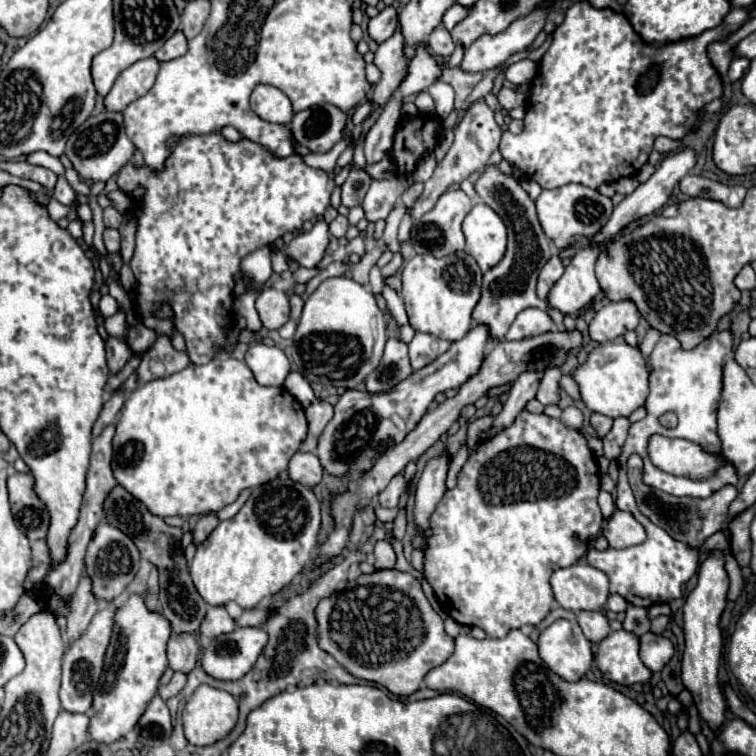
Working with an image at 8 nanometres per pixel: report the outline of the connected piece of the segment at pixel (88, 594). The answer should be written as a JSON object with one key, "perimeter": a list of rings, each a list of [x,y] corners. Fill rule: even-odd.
{"perimeter":[[[86,569],[80,575],[80,583],[78,589],[72,597],[70,603],[70,613],[68,613],[68,631],[66,637],[68,641],[74,641],[74,637],[80,637],[86,629],[86,625],[90,623],[90,617],[94,617],[94,613],[98,611],[100,603],[92,593],[92,579],[88,577]]]}

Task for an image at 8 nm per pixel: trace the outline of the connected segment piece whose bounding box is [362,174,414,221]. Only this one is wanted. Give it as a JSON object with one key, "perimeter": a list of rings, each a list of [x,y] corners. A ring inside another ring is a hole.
{"perimeter":[[[412,174],[391,181],[390,179],[373,180],[364,201],[362,201],[362,209],[366,213],[366,219],[368,221],[386,219],[388,213],[394,209],[398,197],[413,183]]]}

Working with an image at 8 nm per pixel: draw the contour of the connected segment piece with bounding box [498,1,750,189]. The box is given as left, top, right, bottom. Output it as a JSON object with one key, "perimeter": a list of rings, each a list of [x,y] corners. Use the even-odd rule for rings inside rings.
{"perimeter":[[[580,1],[580,3],[572,3],[564,15],[564,21],[556,27],[554,31],[554,41],[550,45],[550,49],[544,53],[540,65],[538,65],[538,73],[532,79],[532,87],[530,87],[530,97],[528,97],[528,109],[526,109],[526,117],[524,117],[524,129],[520,135],[514,135],[510,131],[502,133],[502,141],[500,141],[500,155],[514,167],[518,167],[526,177],[534,179],[542,189],[554,189],[554,187],[562,187],[568,183],[580,183],[584,187],[596,189],[602,183],[614,183],[620,177],[626,175],[634,175],[636,171],[640,171],[640,167],[648,161],[648,155],[652,151],[652,143],[658,135],[666,135],[672,139],[680,139],[684,137],[694,123],[700,119],[700,107],[706,105],[708,101],[722,97],[722,81],[718,77],[718,73],[714,71],[714,67],[710,65],[710,59],[706,57],[706,45],[712,41],[720,41],[726,33],[736,31],[742,23],[746,23],[750,17],[750,7],[734,7],[728,17],[724,19],[724,23],[716,29],[704,31],[702,35],[690,37],[690,39],[682,39],[676,43],[646,43],[630,25],[630,21],[612,9],[594,9],[588,1]]]}

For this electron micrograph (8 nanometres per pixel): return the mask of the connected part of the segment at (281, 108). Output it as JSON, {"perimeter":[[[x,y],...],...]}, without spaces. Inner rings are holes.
{"perimeter":[[[258,85],[250,97],[252,111],[270,123],[290,123],[290,99],[272,85]]]}

